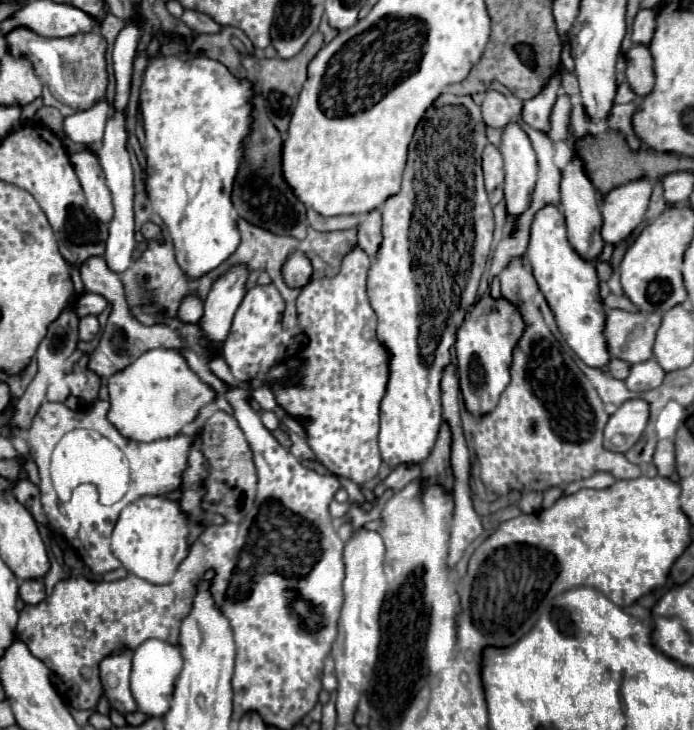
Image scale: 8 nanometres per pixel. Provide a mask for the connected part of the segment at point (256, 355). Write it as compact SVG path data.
M273 283L255 285L253 289L249 289L239 309L235 311L235 317L231 321L231 333L227 335L227 341L223 341L223 357L235 379L247 383L251 389L267 385L269 371L279 363L285 353L287 331L281 325L283 311L285 301Z

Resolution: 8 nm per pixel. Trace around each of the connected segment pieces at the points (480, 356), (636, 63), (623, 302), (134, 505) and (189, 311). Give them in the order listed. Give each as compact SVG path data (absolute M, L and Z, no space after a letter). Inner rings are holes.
M483 297L465 317L463 327L457 331L455 353L459 365L459 383L463 393L463 405L473 417L483 417L495 409L499 395L509 385L509 367L513 347L525 331L525 321L517 305L507 299Z
M631 45L627 51L627 83L639 97L647 97L655 85L653 57L643 45Z
M613 293L605 299L605 305L607 305L609 309L627 309L627 311L635 311L635 305L633 305L627 297L617 297L617 295L613 295Z
M147 495L131 501L119 513L111 537L111 551L129 573L153 585L167 585L189 555L191 545L187 539L189 515L181 509L179 501L169 501L161 495Z
M185 295L181 305L179 305L179 311L177 311L177 317L183 321L183 323L195 323L199 321L199 317L203 317L203 299L199 295Z

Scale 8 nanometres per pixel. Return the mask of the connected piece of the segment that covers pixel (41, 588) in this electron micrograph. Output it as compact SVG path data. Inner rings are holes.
M43 579L23 581L21 587L19 587L19 597L27 605L37 605L39 601L43 601L45 599L45 583L43 583Z

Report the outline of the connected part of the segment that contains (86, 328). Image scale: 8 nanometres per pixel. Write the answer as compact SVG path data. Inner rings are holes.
M87 315L79 323L79 339L81 341L91 341L99 333L99 321L95 315Z

